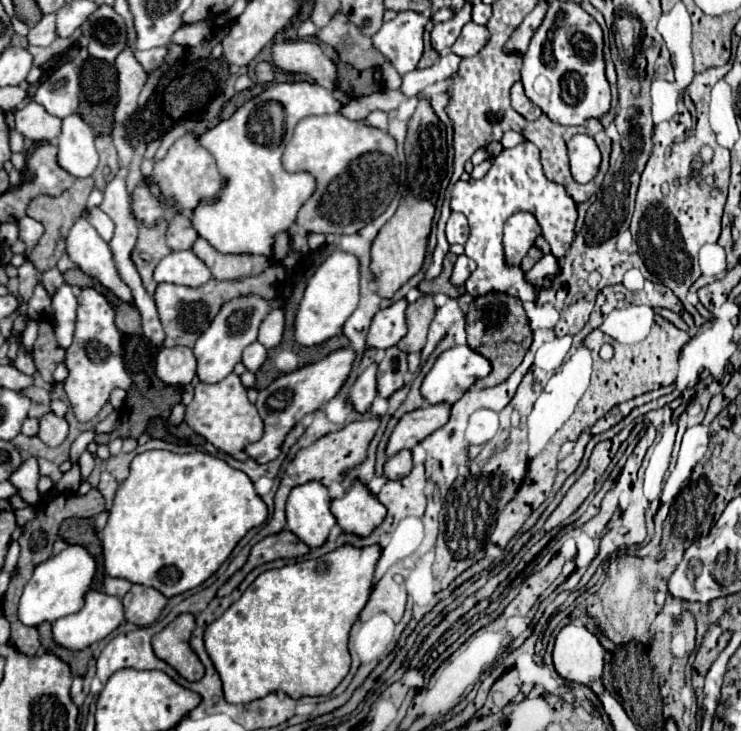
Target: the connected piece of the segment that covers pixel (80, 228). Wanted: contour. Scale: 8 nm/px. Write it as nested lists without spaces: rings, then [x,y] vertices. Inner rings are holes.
[[[84,216],[76,220],[76,224],[70,228],[64,250],[84,274],[98,280],[120,300],[132,302],[132,292],[118,276],[108,242],[100,238],[100,234],[90,226],[90,222]]]

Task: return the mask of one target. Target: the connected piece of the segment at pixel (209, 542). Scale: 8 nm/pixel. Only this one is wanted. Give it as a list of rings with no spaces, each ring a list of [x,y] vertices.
[[[148,450],[130,464],[128,478],[118,486],[108,522],[100,534],[104,552],[104,572],[110,578],[124,578],[132,584],[152,586],[166,598],[200,586],[230,556],[240,538],[254,526],[264,524],[268,508],[254,492],[252,480],[206,452],[174,454],[168,450]]]

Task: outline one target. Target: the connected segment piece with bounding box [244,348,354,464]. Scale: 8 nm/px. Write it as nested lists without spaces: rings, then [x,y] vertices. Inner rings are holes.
[[[350,348],[336,350],[314,364],[302,366],[290,374],[280,376],[268,388],[260,390],[256,408],[258,408],[260,418],[264,422],[264,434],[258,442],[248,444],[248,448],[244,448],[244,452],[252,460],[256,460],[258,464],[266,464],[266,462],[276,460],[280,454],[280,446],[284,442],[284,436],[294,428],[294,424],[298,424],[306,414],[316,412],[320,406],[324,406],[328,400],[332,400],[338,394],[338,390],[342,388],[342,384],[346,382],[348,374],[350,374],[352,362],[354,362],[354,352]]]

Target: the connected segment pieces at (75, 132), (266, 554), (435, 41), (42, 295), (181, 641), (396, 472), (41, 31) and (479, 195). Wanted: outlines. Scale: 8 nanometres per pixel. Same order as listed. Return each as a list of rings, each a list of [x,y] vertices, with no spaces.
[[[66,116],[62,120],[62,132],[56,138],[58,164],[76,178],[92,176],[98,166],[98,154],[94,148],[94,130],[78,116]]]
[[[282,530],[278,534],[272,534],[272,536],[264,538],[264,540],[260,540],[258,544],[252,546],[250,556],[248,556],[248,562],[218,590],[218,596],[228,596],[238,586],[238,582],[254,566],[260,566],[260,564],[270,562],[270,560],[276,560],[276,558],[300,558],[300,556],[306,556],[308,550],[310,548],[304,542],[300,542],[290,530]]]
[[[468,2],[464,4],[464,8],[452,20],[434,24],[434,30],[432,30],[432,46],[434,46],[434,50],[438,50],[440,54],[448,52],[446,48],[450,48],[456,42],[456,38],[460,36],[462,26],[466,22],[470,22],[470,4]]]
[[[38,282],[34,288],[34,295],[28,302],[27,314],[30,319],[46,318],[50,310],[52,310],[52,298],[42,286],[42,282]]]
[[[180,614],[176,620],[172,620],[162,632],[158,632],[152,638],[154,654],[168,662],[180,676],[194,682],[204,676],[204,666],[198,660],[196,652],[190,648],[188,640],[192,630],[196,628],[192,614]]]
[[[400,450],[398,454],[390,456],[384,464],[384,476],[388,480],[402,480],[412,470],[412,454],[410,450]]]
[[[44,14],[38,24],[28,28],[26,38],[32,46],[50,46],[52,40],[56,38],[56,16]]]
[[[522,142],[514,148],[504,148],[500,154],[490,158],[490,170],[480,180],[458,180],[452,186],[450,208],[462,212],[468,218],[470,236],[466,242],[466,256],[472,258],[478,268],[466,282],[466,292],[470,296],[482,296],[490,290],[504,292],[520,298],[522,302],[534,300],[536,290],[524,280],[522,270],[512,270],[504,262],[502,254],[502,226],[516,212],[530,212],[536,216],[542,236],[550,244],[550,250],[556,258],[562,258],[574,240],[574,222],[578,218],[574,200],[566,194],[564,186],[550,182],[544,172],[538,148],[532,142]]]

